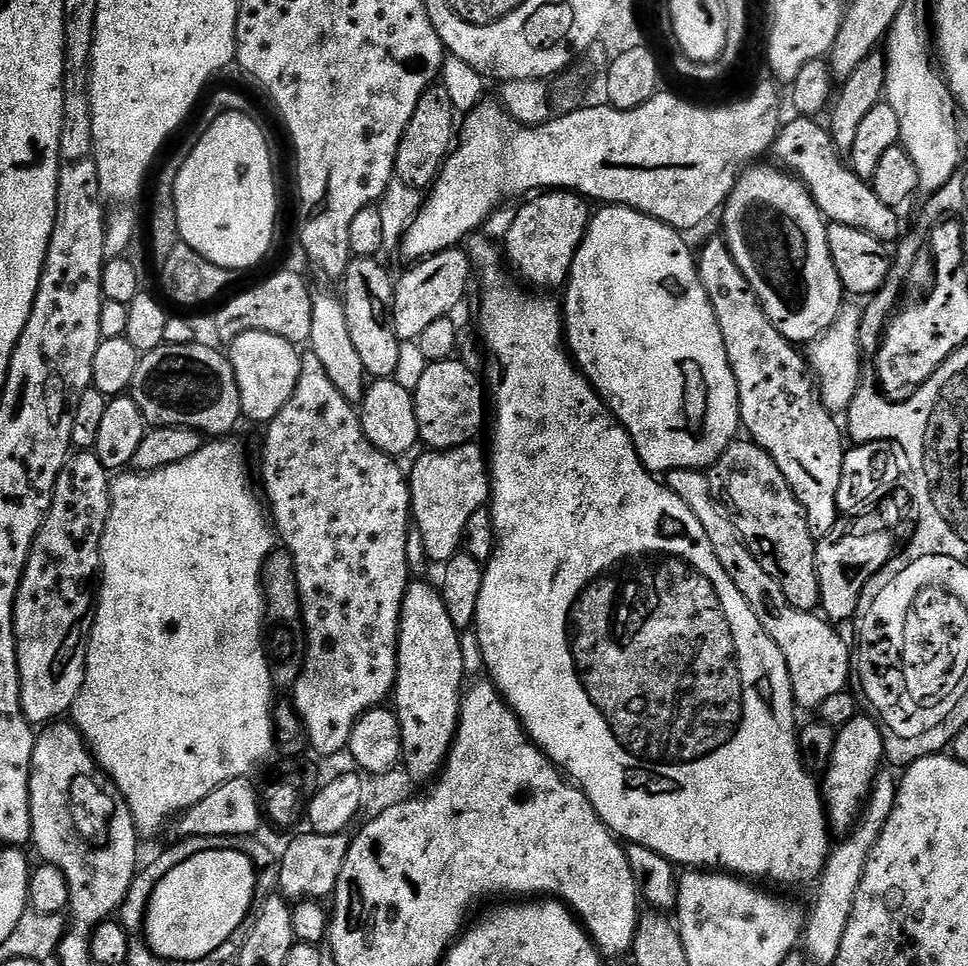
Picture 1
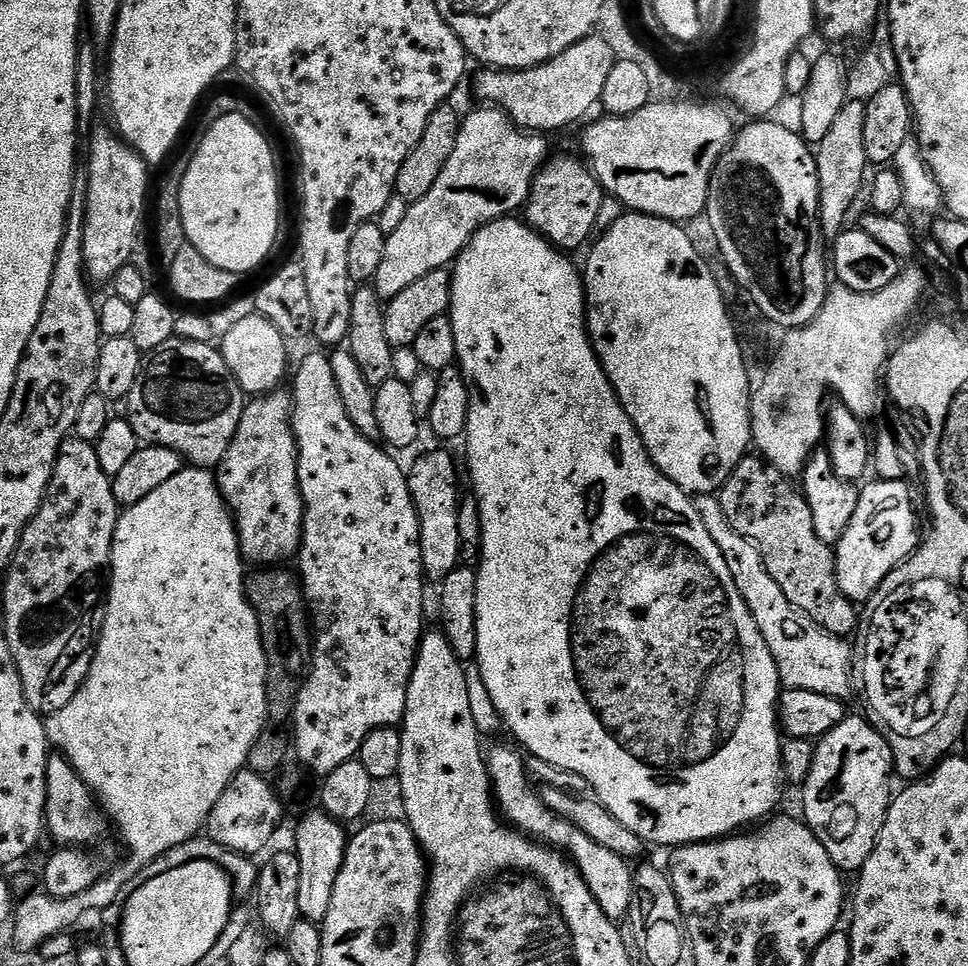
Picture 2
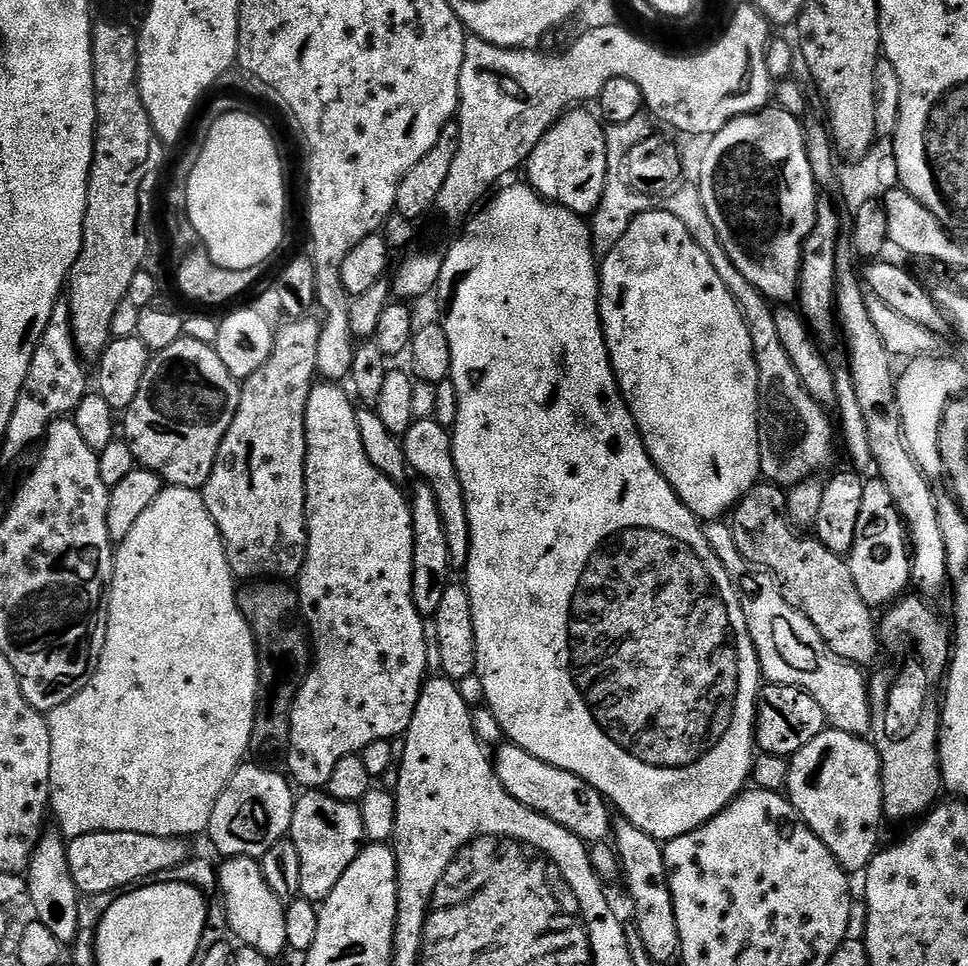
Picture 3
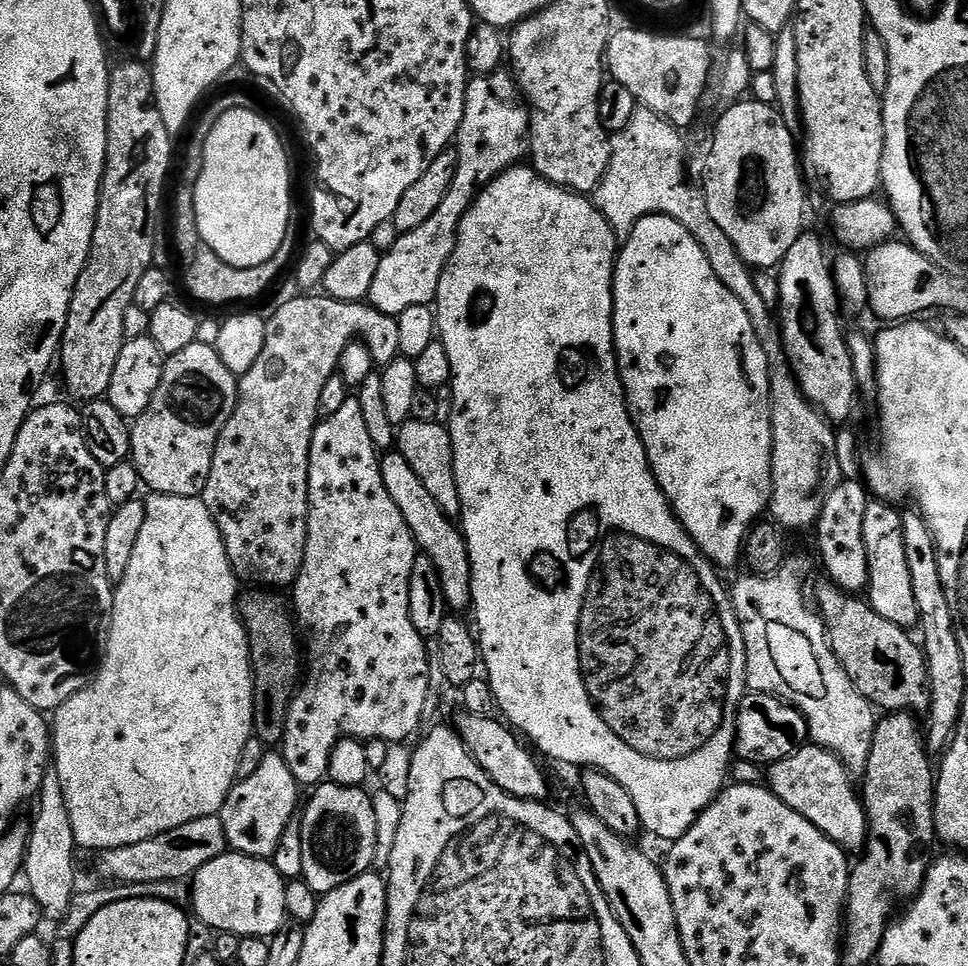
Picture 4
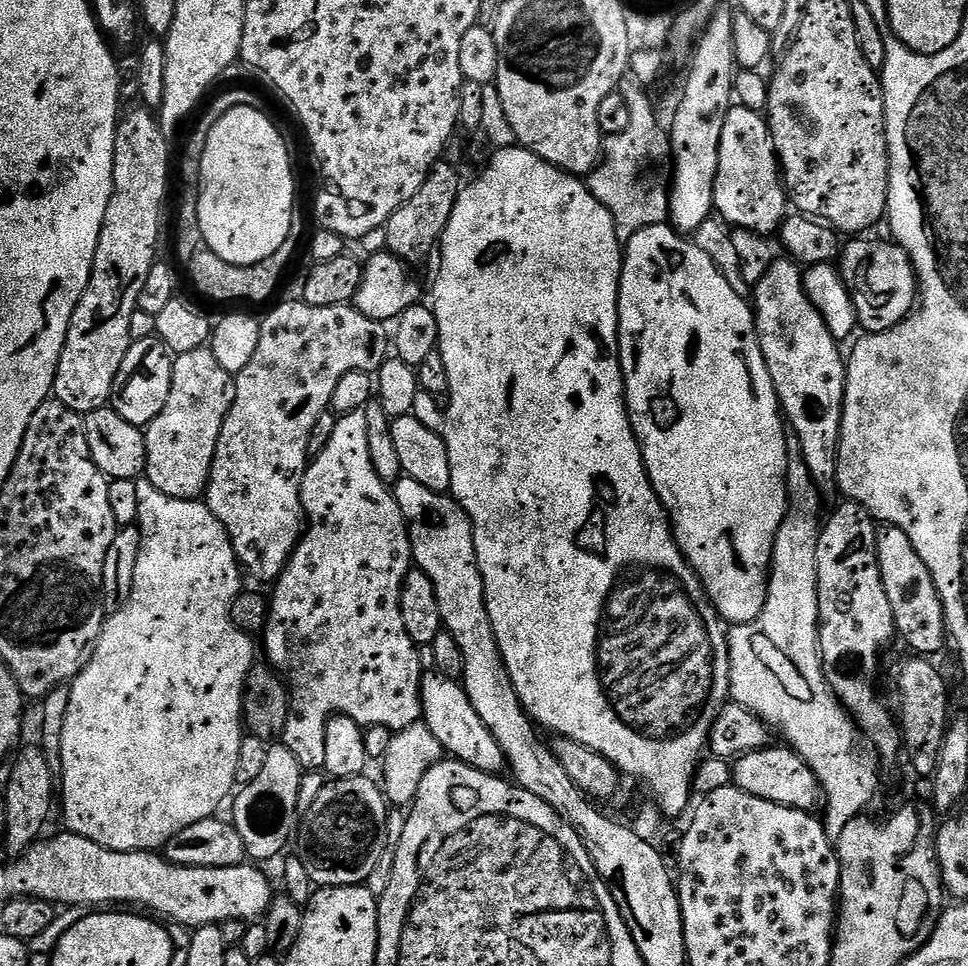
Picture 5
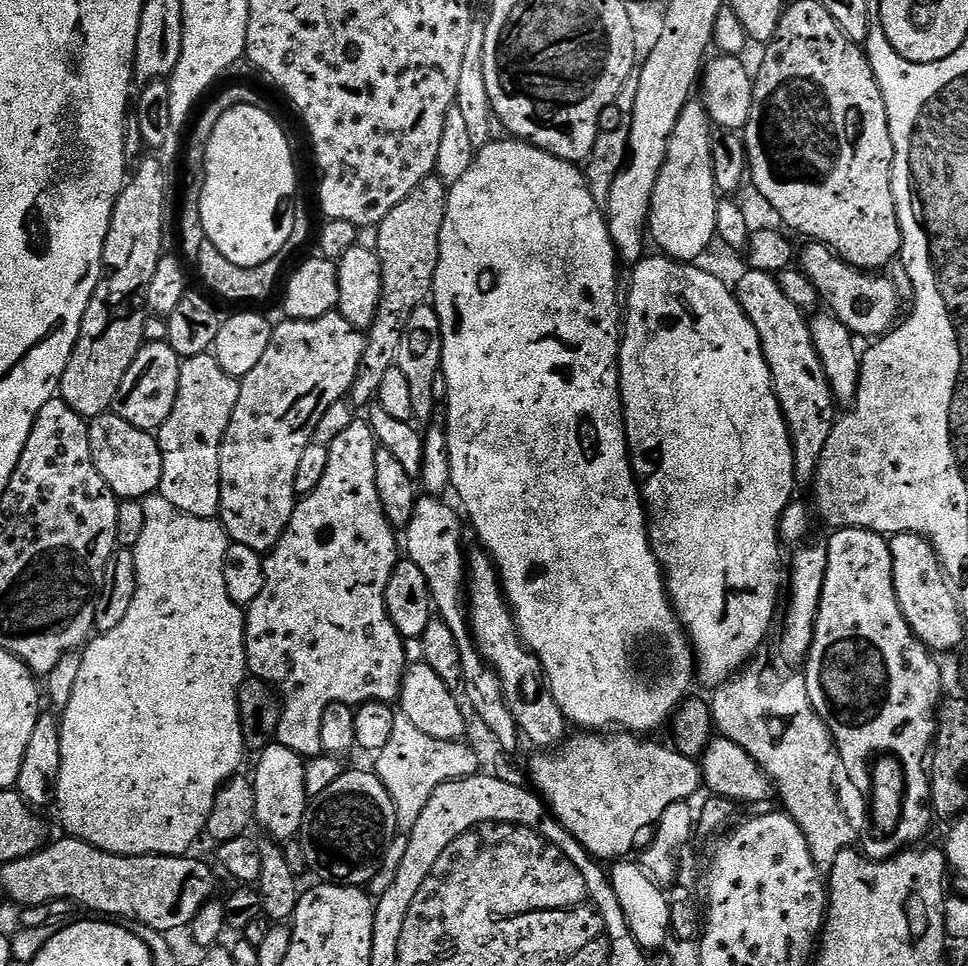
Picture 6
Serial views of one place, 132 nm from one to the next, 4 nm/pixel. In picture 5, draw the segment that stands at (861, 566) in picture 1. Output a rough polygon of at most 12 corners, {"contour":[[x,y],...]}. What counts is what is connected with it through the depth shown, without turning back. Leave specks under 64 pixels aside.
{"contour":[[888,526],[876,557],[899,639],[935,657],[949,639],[934,578]]}

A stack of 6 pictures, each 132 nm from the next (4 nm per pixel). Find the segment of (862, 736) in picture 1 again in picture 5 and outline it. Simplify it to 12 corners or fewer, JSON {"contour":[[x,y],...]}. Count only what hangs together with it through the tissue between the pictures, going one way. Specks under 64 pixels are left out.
{"contour":[[787,746],[747,752],[732,784],[754,798],[812,812],[816,775]]}

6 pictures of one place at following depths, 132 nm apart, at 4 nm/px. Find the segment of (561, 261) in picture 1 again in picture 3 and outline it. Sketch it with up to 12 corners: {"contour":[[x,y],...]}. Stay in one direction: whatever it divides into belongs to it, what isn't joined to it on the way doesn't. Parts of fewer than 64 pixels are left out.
{"contour":[[569,110],[534,146],[527,183],[588,218],[608,181],[605,125]]}

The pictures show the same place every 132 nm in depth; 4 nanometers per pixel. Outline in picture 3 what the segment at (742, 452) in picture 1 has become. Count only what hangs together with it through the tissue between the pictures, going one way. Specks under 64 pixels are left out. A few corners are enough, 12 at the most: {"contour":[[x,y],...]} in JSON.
{"contour":[[751,488],[732,540],[774,577],[838,658],[882,652],[847,559],[782,515],[785,489]]}

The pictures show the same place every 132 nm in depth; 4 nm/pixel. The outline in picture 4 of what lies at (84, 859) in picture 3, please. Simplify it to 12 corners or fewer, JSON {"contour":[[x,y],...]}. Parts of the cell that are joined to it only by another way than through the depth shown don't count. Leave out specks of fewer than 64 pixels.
{"contour":[[219,815],[100,850],[118,884],[189,879],[228,850]]}

